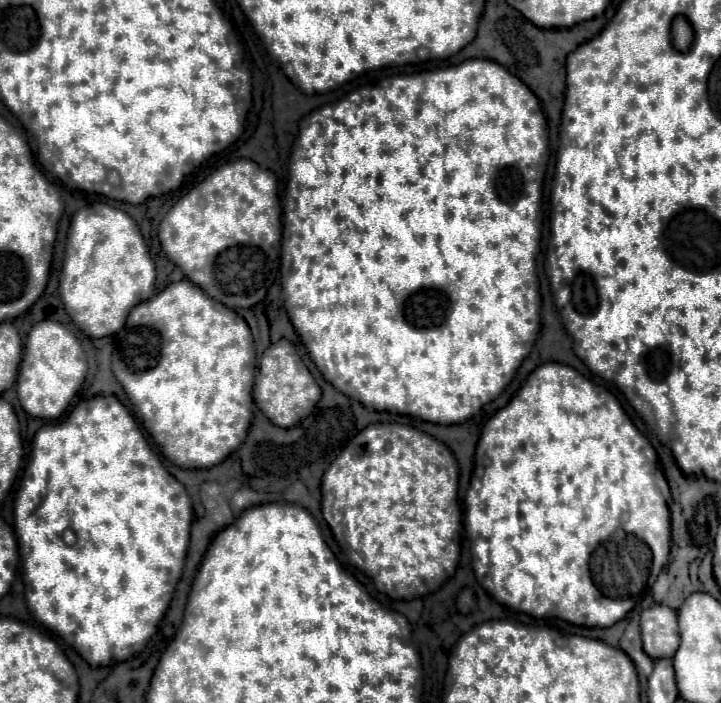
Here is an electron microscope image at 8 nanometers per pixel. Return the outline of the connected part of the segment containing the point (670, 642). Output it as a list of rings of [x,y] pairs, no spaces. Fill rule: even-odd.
[[[652,606],[640,614],[644,652],[652,658],[672,658],[680,646],[676,612],[668,606]]]

